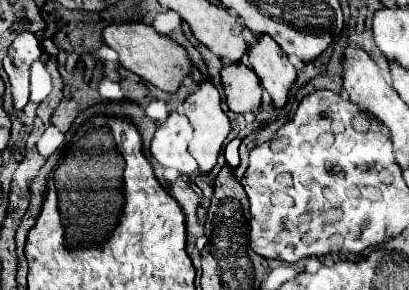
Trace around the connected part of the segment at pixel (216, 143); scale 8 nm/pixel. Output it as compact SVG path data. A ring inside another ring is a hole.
M202 79L198 83L198 89L186 97L186 101L182 105L182 111L188 115L188 119L192 121L192 127L194 127L194 139L190 141L190 153L198 161L198 171L200 173L210 173L214 169L214 165L218 163L218 153L220 153L228 133L230 133L230 121L220 107L218 89L212 87L212 83L208 79Z

